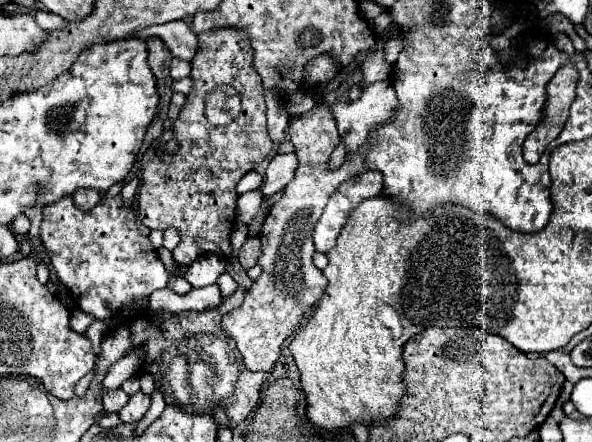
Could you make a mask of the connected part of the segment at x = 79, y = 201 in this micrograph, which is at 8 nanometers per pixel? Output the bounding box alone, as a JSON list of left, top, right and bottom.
[73,188,106,211]

